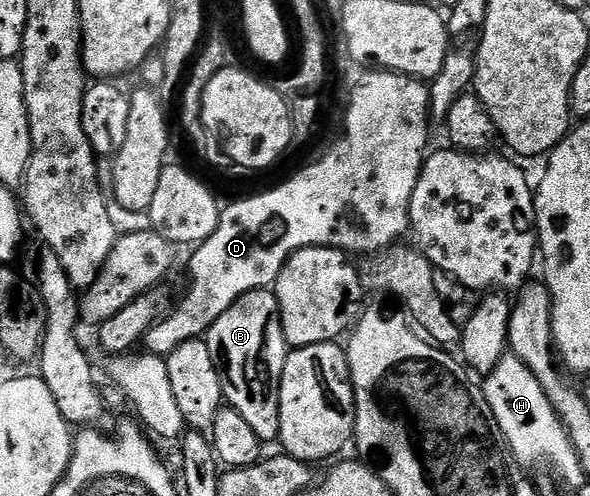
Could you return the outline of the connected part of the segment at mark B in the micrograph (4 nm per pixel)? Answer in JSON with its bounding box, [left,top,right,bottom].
[205,289,289,442]

